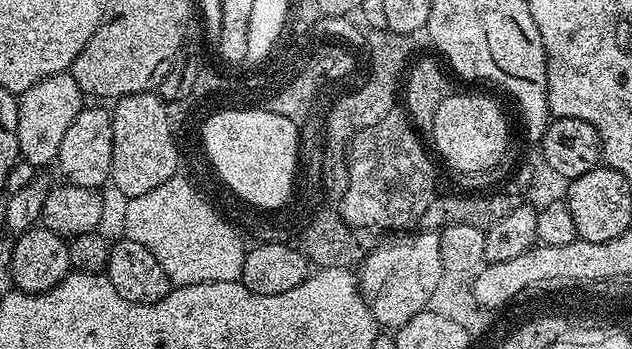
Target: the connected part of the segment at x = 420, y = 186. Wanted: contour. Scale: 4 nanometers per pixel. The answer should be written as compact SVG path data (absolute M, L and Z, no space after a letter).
M394 113L383 126L359 135L351 151L351 185L344 209L346 218L358 225L393 226L396 232L413 231L436 195L435 159L426 155L417 132L402 114Z

